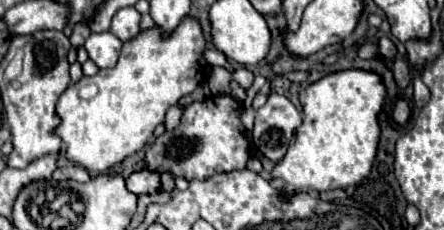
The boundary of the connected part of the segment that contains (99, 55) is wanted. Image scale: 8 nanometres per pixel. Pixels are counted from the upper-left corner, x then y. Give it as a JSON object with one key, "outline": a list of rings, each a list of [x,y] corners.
{"outline":[[[111,31],[105,33],[91,33],[85,41],[85,51],[89,55],[89,59],[99,67],[99,69],[107,69],[113,67],[119,59],[123,41],[117,39]]]}

